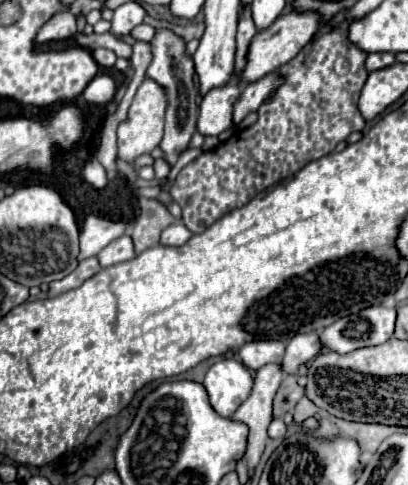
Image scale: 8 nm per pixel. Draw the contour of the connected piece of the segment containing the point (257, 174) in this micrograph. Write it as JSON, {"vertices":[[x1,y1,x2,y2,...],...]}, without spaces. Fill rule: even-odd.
{"vertices":[[351,20,331,28,331,26,321,26,315,34,315,38,287,64,275,70,277,76,283,78,283,84,273,90,273,94,261,104,259,120,249,126,247,130,237,130,227,142,219,144,215,150,203,152,197,160,187,164,175,178,175,184,171,186,171,196,173,200,181,206,183,214,181,220,183,224,193,232,201,234,207,230,213,222,223,218,227,212,245,206,249,200,253,200,259,192,267,190,269,186,291,178,295,172,299,172,305,164,319,160,327,156,341,140,345,140,351,132,361,132,365,128,365,120,361,112,357,110,357,100,359,92,367,80,367,70,363,66,363,58,367,54,359,50,357,46,351,46,347,42,347,26],[345,58,349,62,347,74,337,74,335,72,335,60]]}

